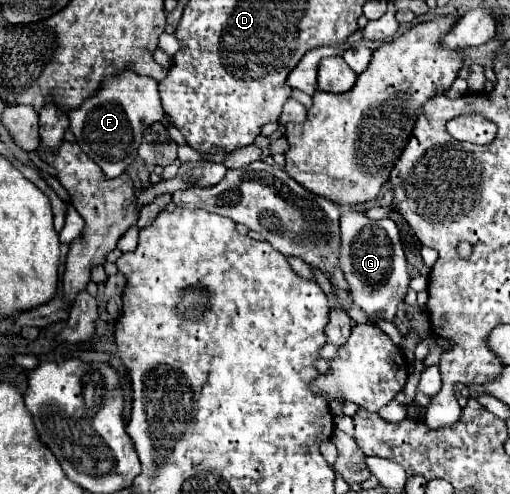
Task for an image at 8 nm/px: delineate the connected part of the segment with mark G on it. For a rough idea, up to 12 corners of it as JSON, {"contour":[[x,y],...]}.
{"contour":[[341,215],[339,267],[369,323],[393,321],[409,271],[391,219]]}

